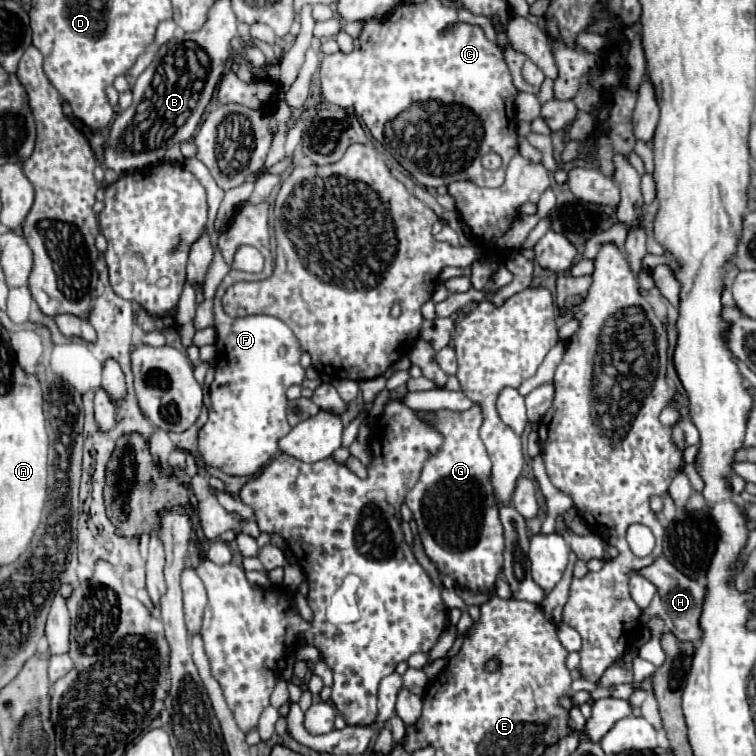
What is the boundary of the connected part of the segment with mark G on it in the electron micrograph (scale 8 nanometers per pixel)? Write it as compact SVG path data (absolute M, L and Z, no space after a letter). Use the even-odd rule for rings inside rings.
M473 406L465 412L437 410L433 414L417 412L417 416L433 430L441 432L443 436L441 448L425 462L419 482L409 490L405 498L417 522L425 554L431 558L437 570L445 576L451 576L459 588L469 588L473 592L491 592L497 570L503 564L505 538L503 538L503 526L499 520L499 508L491 490L491 460L479 438L479 428L483 420L481 412L477 406Z

